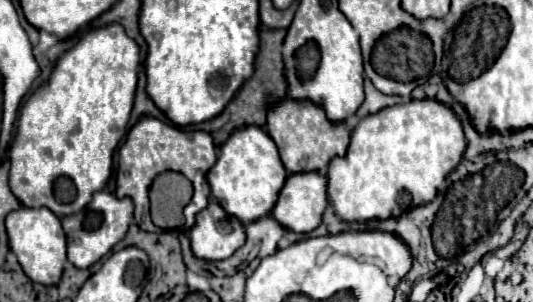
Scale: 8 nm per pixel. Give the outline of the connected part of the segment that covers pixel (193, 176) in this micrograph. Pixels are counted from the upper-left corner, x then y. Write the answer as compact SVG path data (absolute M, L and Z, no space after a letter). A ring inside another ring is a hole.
M146 116L138 124L132 126L118 154L120 154L120 162L118 162L118 176L116 176L116 196L132 198L136 224L146 232L154 232L154 224L148 214L150 184L156 174L166 172L166 170L176 170L176 172L182 172L194 184L194 196L190 204L186 206L186 228L192 228L194 216L208 206L208 198L210 198L210 184L206 180L206 172L216 162L216 146L212 142L212 136L200 130L188 132L172 124L166 124L158 118Z

